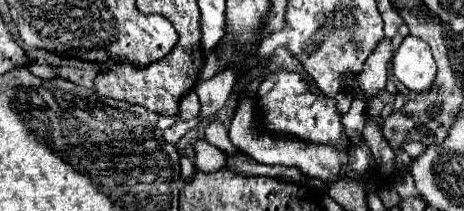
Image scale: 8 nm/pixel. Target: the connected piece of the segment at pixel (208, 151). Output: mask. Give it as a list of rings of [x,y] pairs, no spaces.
[[[195,140],[191,142],[195,148],[195,168],[201,172],[213,172],[219,168],[227,166],[227,154],[221,152],[217,146],[205,142],[205,140]]]

